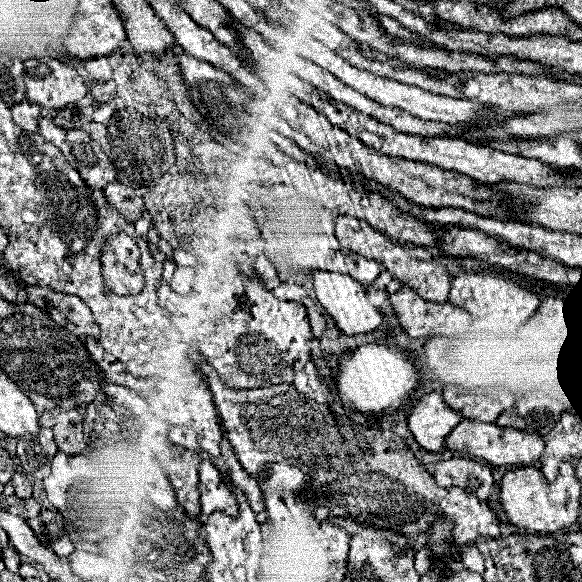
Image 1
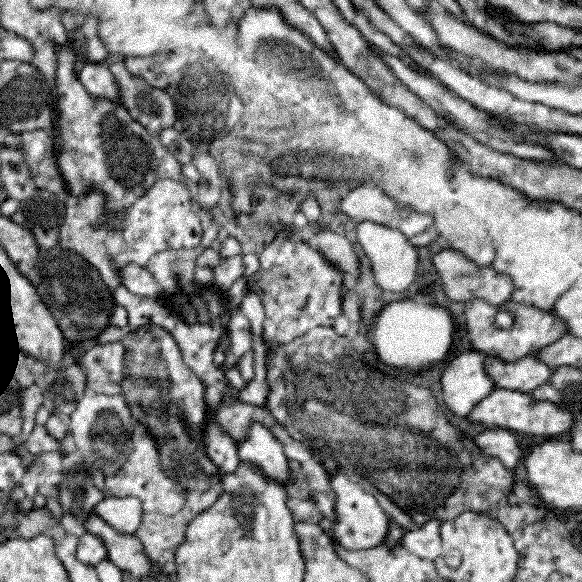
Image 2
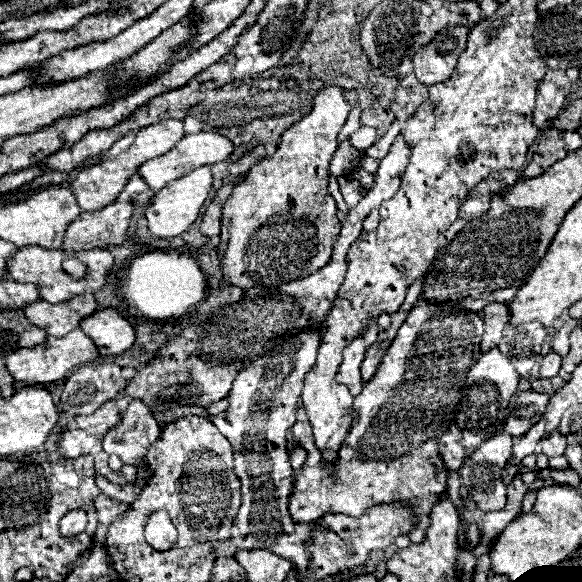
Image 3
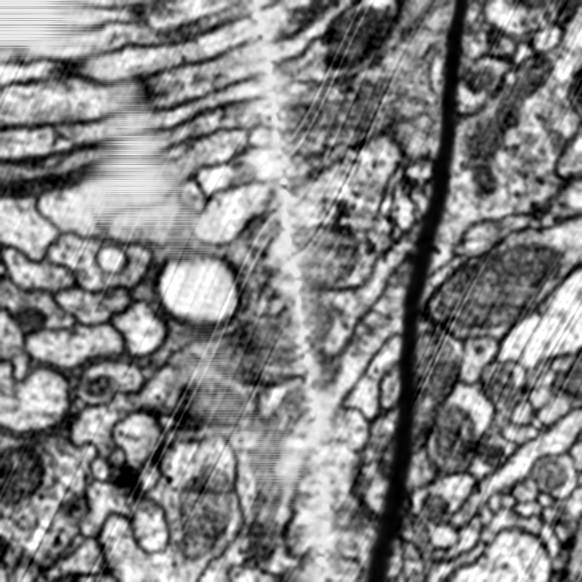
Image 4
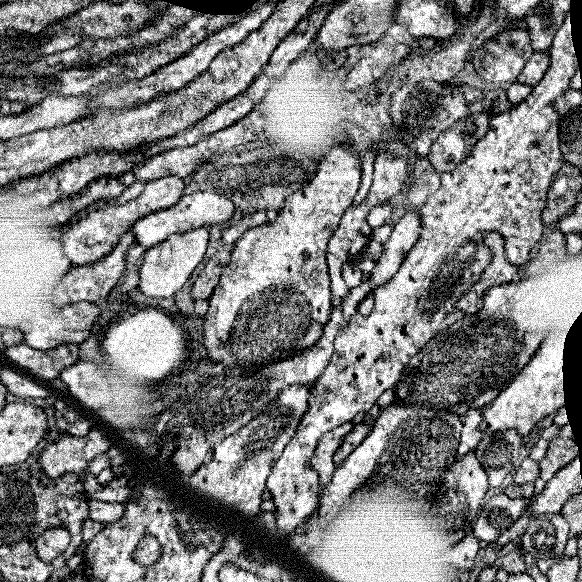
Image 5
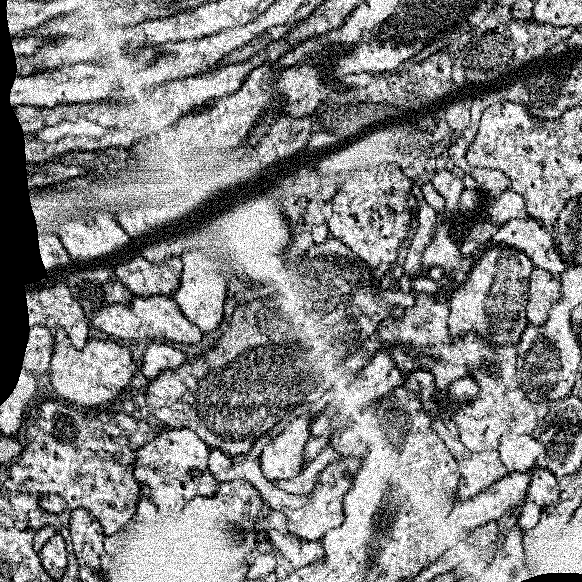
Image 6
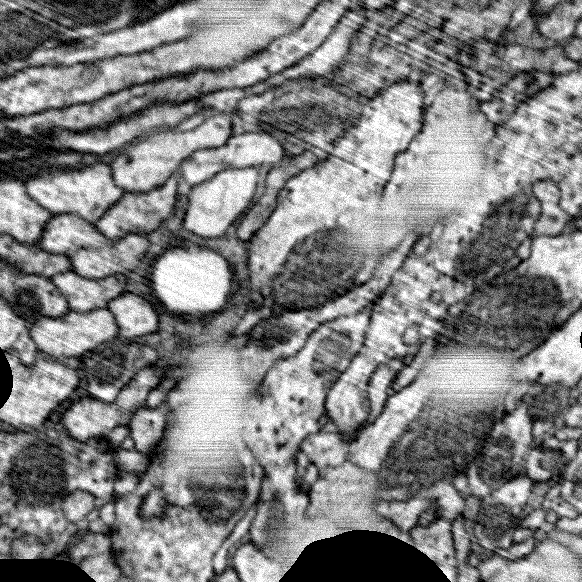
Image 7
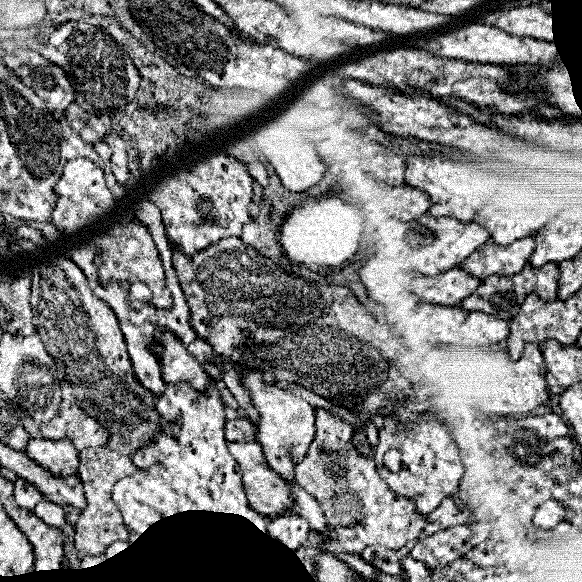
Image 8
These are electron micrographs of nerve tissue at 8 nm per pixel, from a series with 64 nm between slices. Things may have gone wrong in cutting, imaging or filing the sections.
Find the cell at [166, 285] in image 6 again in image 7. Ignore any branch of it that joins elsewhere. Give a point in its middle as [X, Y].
[84, 295]

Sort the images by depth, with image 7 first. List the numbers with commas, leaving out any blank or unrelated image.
7, 5, 3, 4, 1, 8, 2, 6

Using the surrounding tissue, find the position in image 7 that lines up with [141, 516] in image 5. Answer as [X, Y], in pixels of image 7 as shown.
[162, 492]

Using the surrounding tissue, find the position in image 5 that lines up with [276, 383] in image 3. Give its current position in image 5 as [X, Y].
[244, 470]

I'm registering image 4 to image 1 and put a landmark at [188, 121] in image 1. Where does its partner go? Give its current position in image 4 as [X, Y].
[408, 45]

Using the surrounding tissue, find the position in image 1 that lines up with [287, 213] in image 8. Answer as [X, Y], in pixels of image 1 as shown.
[336, 358]

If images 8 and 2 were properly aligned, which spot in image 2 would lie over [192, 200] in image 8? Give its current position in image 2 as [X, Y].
[293, 291]

